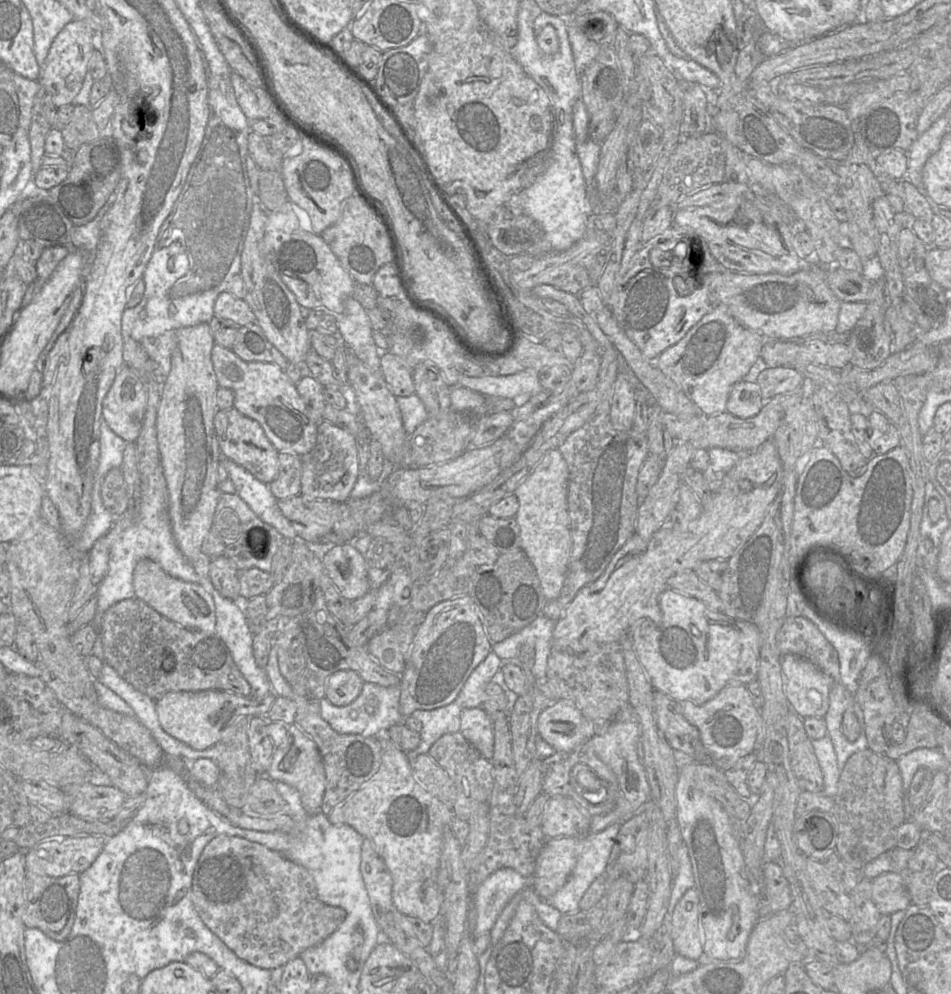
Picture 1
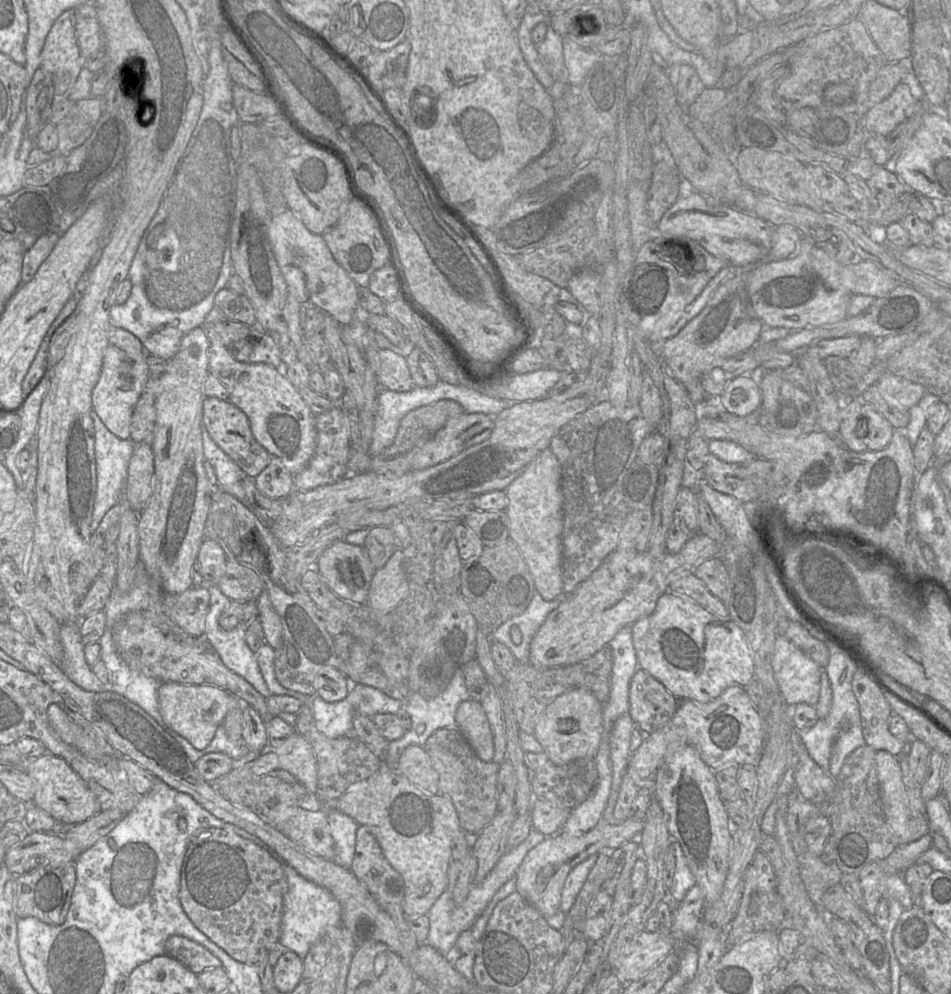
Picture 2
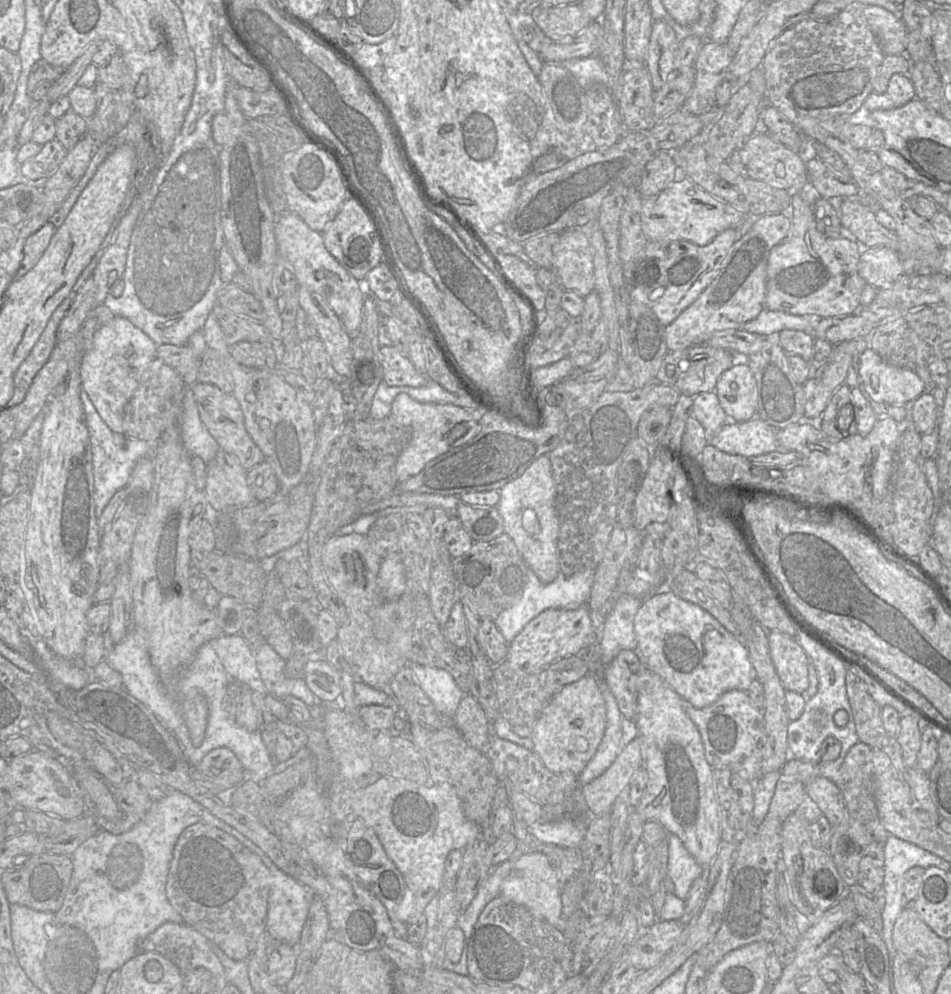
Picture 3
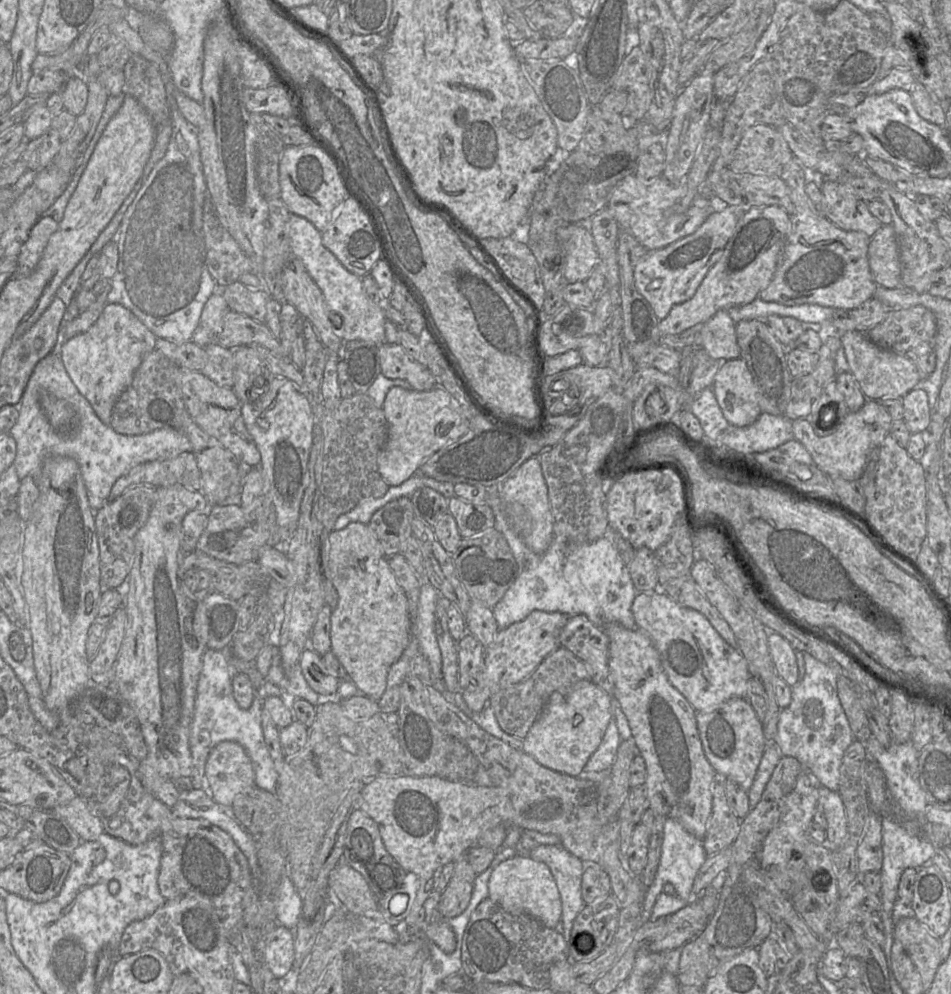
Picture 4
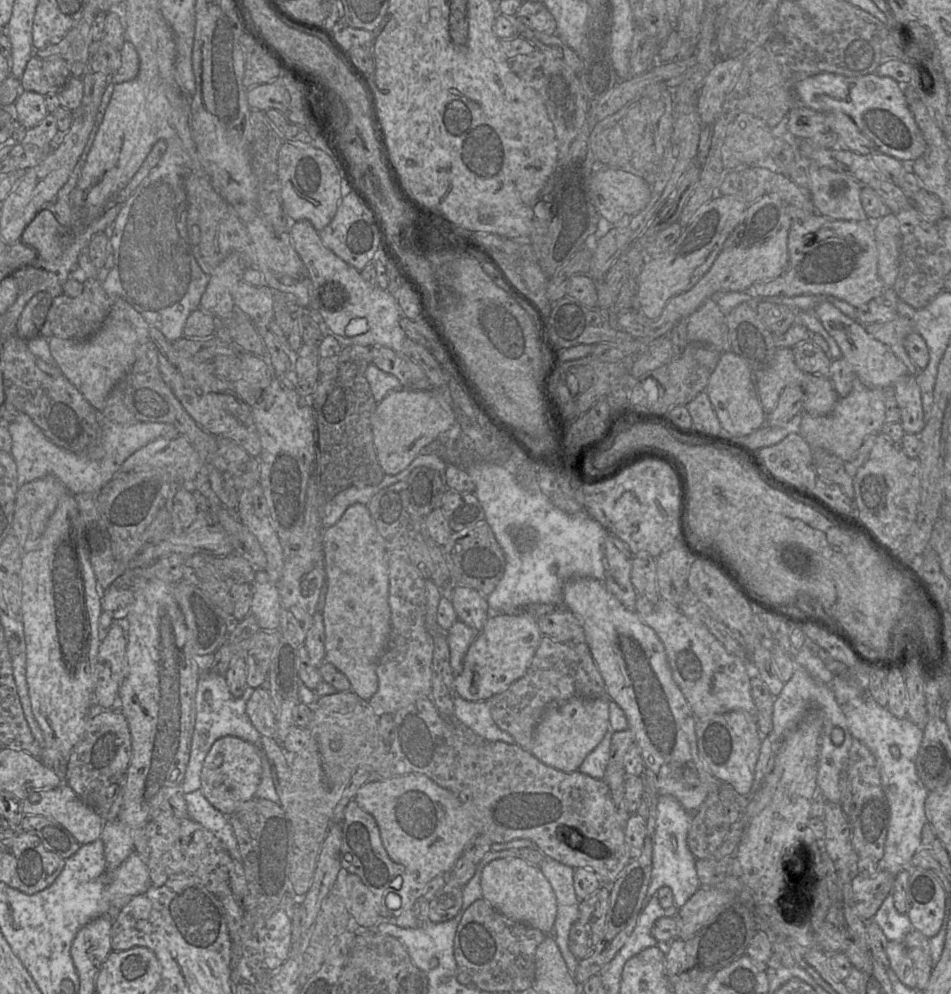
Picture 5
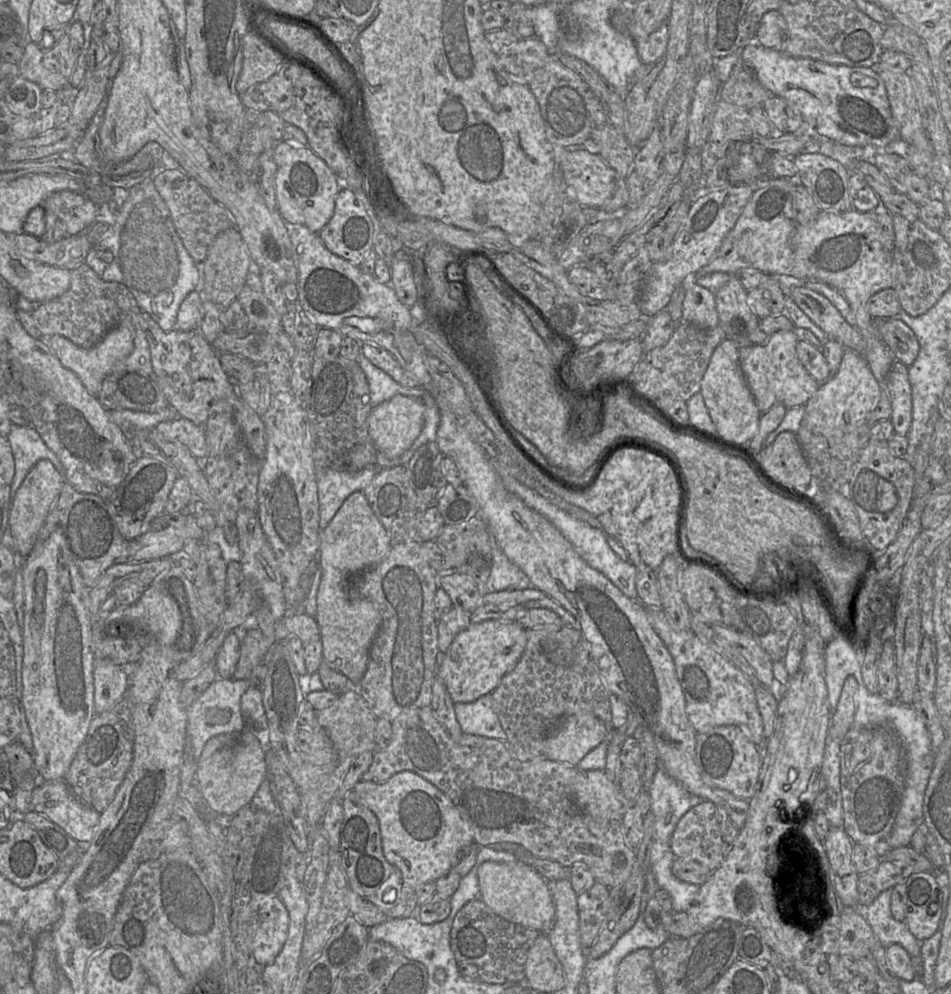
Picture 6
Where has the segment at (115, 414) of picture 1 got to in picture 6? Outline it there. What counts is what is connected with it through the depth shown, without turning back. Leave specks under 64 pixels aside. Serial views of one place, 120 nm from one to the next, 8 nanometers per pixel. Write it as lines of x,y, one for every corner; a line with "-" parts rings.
123,318
105,337
95,346
81,348
68,338
55,334
47,338
47,343
58,357
63,366
74,372
81,380
86,389
95,397
101,391
102,382
111,369
123,358
130,355
134,350
135,327
130,318

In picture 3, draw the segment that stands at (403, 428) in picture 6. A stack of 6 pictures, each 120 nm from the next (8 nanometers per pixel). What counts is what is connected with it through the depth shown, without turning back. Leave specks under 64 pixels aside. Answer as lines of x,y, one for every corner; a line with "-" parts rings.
399,393
392,402
390,415
409,430
409,441
400,453
395,465
395,474
398,483
417,475
433,459
454,447
465,444
475,437
479,431
478,420
483,414
452,404
421,403
406,393

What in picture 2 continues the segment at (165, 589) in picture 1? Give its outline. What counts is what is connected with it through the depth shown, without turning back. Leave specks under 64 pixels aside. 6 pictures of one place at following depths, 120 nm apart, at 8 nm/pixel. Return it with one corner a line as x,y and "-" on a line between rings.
191,587
181,594
163,594
162,611
180,629
204,637
210,594
206,587

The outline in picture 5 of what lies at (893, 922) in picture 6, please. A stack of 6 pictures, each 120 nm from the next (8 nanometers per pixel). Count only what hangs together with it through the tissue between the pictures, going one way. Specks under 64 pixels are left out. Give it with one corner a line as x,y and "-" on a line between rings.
891,894
884,899
872,921
879,925
888,941
902,942
905,935
913,929
907,914
900,914
896,910

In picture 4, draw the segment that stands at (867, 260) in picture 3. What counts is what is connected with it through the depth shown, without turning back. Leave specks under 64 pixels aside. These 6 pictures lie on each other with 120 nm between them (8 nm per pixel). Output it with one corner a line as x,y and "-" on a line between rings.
892,224
882,225
868,247
869,267
877,286
895,289
901,285
901,263

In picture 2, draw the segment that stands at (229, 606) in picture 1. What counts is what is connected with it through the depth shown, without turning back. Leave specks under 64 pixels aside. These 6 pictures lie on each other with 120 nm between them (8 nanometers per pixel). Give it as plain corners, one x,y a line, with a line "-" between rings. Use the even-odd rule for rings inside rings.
204,580
199,587
206,587
210,594
209,608
205,621
204,639
219,655
223,664
232,672
243,677
248,681
264,698
268,699
272,694
263,678
260,671
256,653
254,653
246,643
245,626
247,624
239,624
231,630
223,630
219,626
219,617
221,613
229,606
231,601
226,597
220,589
211,583
-
210,587
210,588
209,588

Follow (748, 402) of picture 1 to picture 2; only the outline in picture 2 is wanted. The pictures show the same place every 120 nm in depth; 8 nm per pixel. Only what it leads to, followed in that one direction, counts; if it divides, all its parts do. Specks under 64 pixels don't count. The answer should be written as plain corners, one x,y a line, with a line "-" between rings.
751,373
730,380
721,394
724,409
737,417
755,416
761,404
761,391

